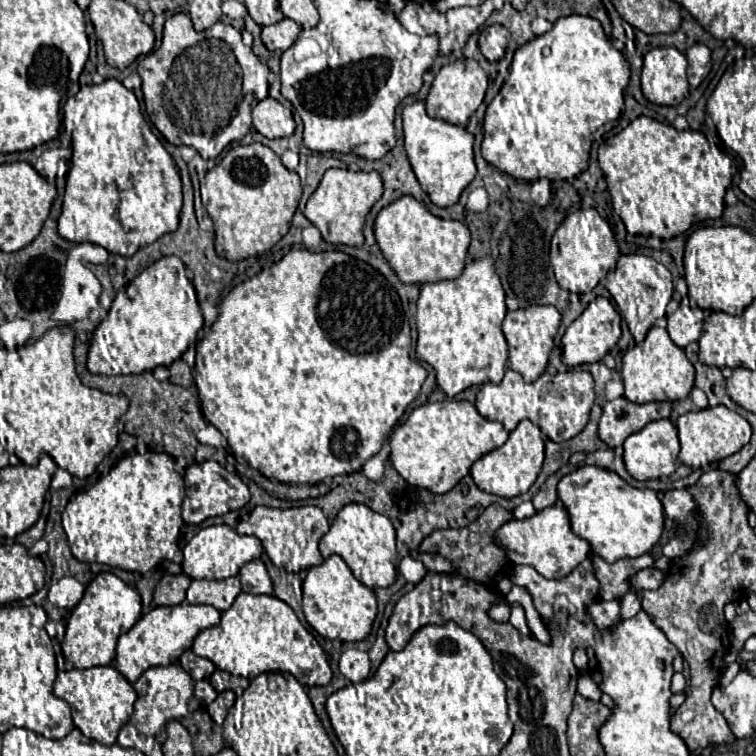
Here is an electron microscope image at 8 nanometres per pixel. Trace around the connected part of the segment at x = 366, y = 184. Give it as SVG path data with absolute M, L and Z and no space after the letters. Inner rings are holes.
M342 168L326 170L314 194L308 198L304 216L320 230L322 238L330 244L346 244L346 246L362 246L364 234L362 226L374 202L382 196L382 180L378 172L350 172Z

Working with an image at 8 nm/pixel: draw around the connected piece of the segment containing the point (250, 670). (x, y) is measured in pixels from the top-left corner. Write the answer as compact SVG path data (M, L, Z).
M240 592L234 604L222 612L220 624L202 630L194 638L192 652L212 660L224 672L250 680L262 672L290 672L302 686L326 686L332 678L318 640L302 626L294 610L276 596Z

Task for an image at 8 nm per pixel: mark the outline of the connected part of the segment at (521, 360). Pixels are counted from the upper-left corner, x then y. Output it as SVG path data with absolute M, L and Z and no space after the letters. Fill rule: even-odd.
M528 306L516 312L508 312L502 324L502 332L510 348L508 368L522 374L526 382L534 382L546 370L548 356L554 346L554 336L558 332L560 322L562 318L554 306Z

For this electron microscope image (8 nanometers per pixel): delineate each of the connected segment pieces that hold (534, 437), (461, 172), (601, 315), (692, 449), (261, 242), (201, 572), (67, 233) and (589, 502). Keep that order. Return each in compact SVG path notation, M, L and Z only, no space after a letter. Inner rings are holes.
M522 420L510 432L510 438L500 448L484 454L482 458L478 458L472 464L470 474L472 474L472 478L476 482L476 486L482 488L484 492L504 496L504 498L514 498L514 496L520 496L520 494L528 492L528 488L538 478L538 472L542 468L544 458L545 442L542 440L540 428L536 424L532 424L530 420Z
M418 100L402 110L404 118L404 148L412 170L436 206L452 206L458 202L462 190L474 180L476 164L474 164L474 136L464 126L454 126L438 118L430 118L426 114L424 100Z
M596 298L586 306L586 310L568 326L564 338L562 338L562 362L566 366L582 366L600 362L620 340L620 314L612 306L608 298Z
M726 406L716 408L704 408L698 412L682 414L676 420L678 438L680 438L680 462L686 464L692 470L713 470L717 469L718 460L736 454L744 444L750 442L752 428L750 424L734 410L728 410Z
M254 142L248 146L244 144L232 146L226 152L226 156L212 170L208 170L206 178L202 180L200 192L202 192L202 204L214 222L216 254L226 260L244 260L270 250L288 232L292 216L302 196L302 184L298 174L288 170L268 146Z
M218 524L218 526L208 526L202 528L184 548L184 574L188 574L190 578L206 578L206 580L220 580L220 578L230 578L236 576L238 570L260 558L262 556L262 542L254 536L242 536L236 530L232 530L226 524Z
M116 78L82 86L76 96L66 100L63 123L65 135L72 139L72 164L69 164L64 204L58 218L58 234L62 238L76 244L92 242L106 248L110 254L128 258L178 228L183 205L180 174L164 144L152 134L132 90L124 88Z
M582 466L558 482L558 496L564 502L572 532L584 538L592 552L606 562L642 556L658 544L664 532L664 508L654 490L628 486L618 474L598 466Z

